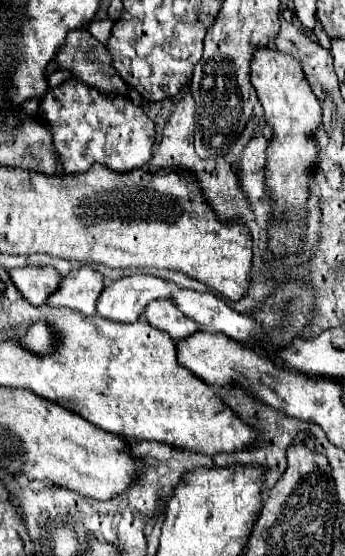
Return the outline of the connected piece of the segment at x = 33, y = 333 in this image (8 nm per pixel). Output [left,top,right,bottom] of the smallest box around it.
[22,322,56,354]

